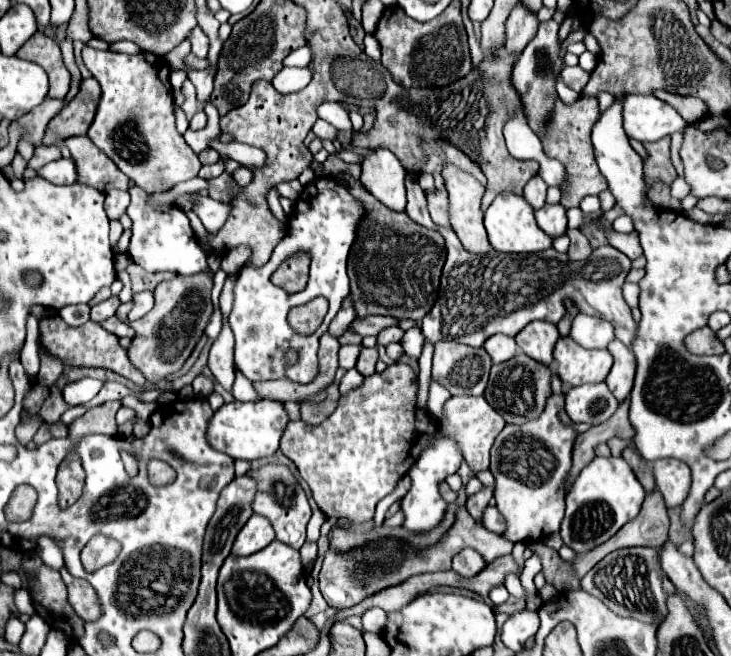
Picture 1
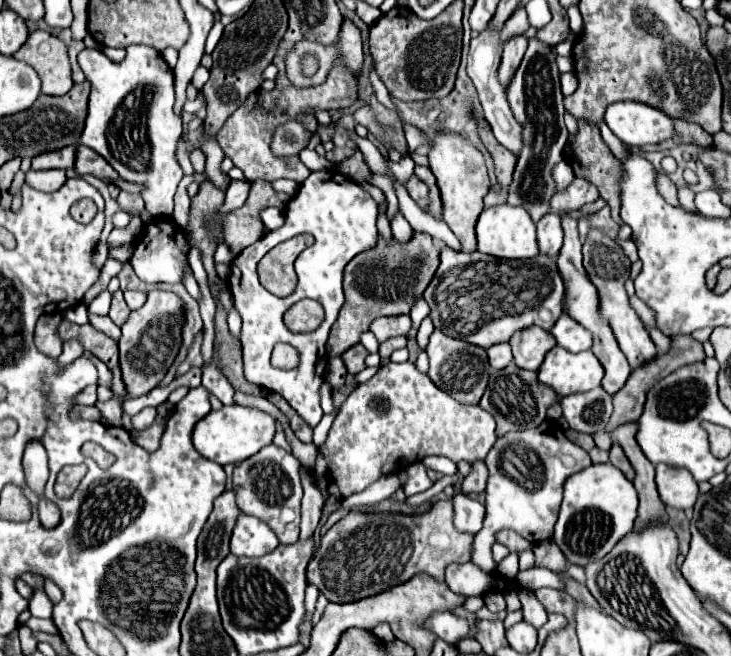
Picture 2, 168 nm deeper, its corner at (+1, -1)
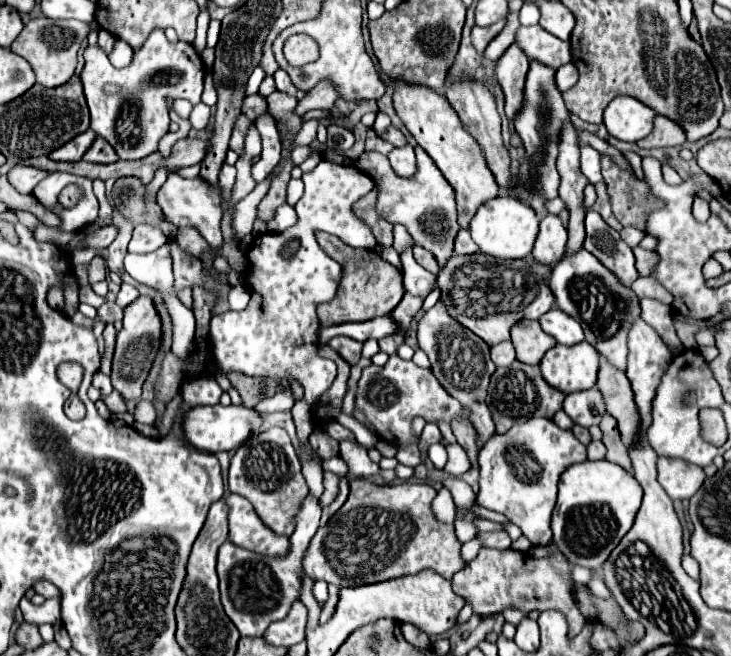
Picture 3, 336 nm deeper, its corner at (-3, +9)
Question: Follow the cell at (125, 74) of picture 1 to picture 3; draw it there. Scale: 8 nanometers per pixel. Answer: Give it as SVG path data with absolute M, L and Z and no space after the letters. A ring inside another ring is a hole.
M156 28L146 42L134 52L130 66L118 70L110 64L106 52L100 46L88 46L84 50L86 66L80 74L84 94L90 108L90 128L102 136L122 160L140 160L158 150L158 142L168 134L168 98L186 98L192 104L200 102L204 84L204 64L192 44L170 44L164 30ZM104 84L118 84L116 94L106 94Z

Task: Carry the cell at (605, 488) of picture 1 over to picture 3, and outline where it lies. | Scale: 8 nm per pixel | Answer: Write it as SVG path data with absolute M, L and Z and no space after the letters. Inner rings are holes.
M586 460L570 466L560 476L556 514L552 516L554 544L570 560L584 568L600 568L614 546L632 528L642 502L642 486L622 466L608 460Z

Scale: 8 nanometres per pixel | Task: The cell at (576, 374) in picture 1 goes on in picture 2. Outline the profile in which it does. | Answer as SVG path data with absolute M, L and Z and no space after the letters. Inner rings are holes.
M554 346L546 354L538 370L538 380L550 386L560 398L598 388L602 378L604 368L590 350L572 354L560 346Z

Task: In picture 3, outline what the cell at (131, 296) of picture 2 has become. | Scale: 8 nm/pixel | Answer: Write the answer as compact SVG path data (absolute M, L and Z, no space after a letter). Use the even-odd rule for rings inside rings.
M122 284L116 302L118 302L122 308L126 308L126 306L128 306L130 302L134 302L138 296L140 296L140 292L138 292L134 286L130 286L130 284Z

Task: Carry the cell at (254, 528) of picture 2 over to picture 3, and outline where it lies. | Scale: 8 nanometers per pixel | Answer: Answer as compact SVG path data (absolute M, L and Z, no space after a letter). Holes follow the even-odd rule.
M230 494L226 502L230 506L230 542L266 556L284 556L288 552L288 536L280 536L264 526L246 498Z

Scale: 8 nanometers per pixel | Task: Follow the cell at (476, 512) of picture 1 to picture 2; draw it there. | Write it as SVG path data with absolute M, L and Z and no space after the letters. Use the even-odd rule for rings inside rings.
M482 460L472 462L472 470L470 474L464 478L462 482L462 490L464 494L472 494L472 492L484 492L486 488L486 480L488 480L488 468Z

